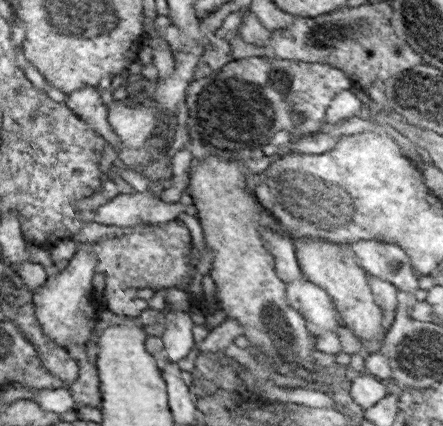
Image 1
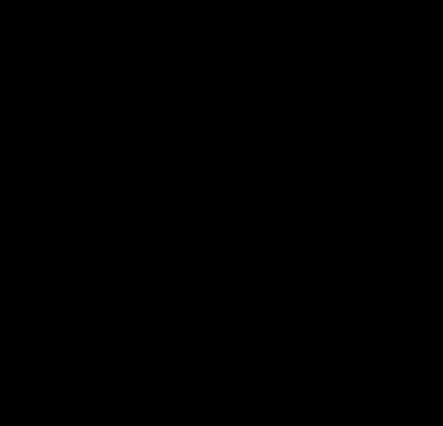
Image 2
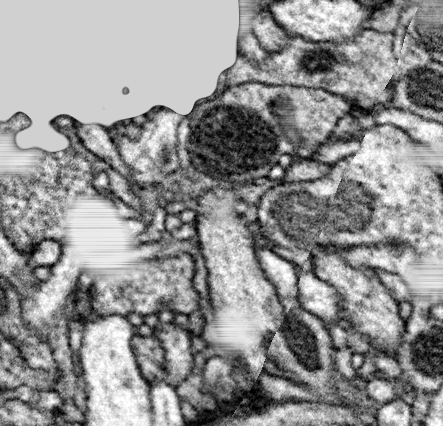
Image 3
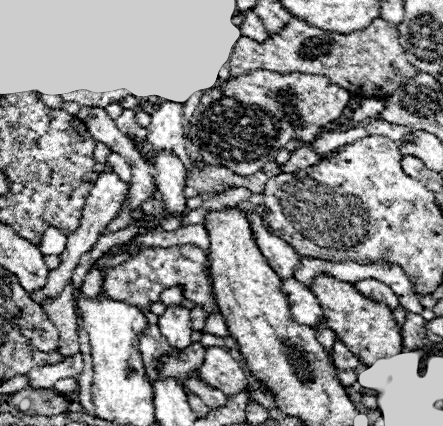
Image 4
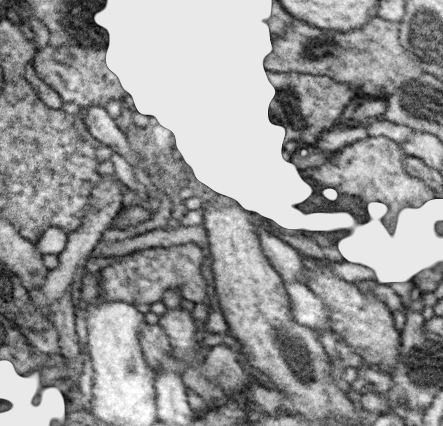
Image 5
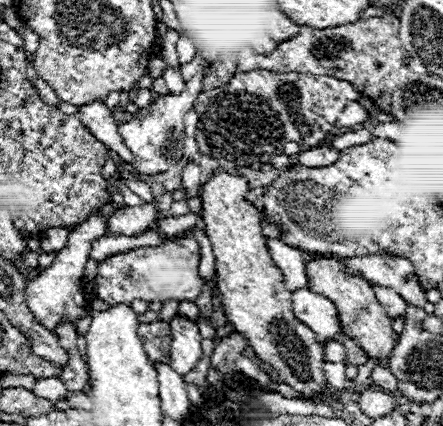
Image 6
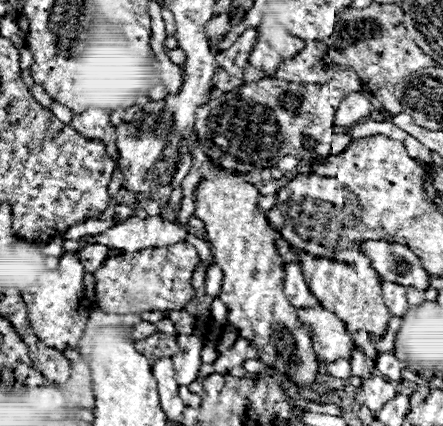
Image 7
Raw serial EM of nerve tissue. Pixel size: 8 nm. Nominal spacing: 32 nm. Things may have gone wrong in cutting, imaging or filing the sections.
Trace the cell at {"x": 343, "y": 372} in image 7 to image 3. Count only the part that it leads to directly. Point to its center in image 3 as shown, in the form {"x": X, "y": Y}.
{"x": 340, "y": 337}

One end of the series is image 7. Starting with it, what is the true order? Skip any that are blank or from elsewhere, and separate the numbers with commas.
7, 1, 6, 3, 5, 4

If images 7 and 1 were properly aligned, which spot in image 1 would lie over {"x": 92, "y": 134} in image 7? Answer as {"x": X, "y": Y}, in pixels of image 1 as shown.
{"x": 83, "y": 111}

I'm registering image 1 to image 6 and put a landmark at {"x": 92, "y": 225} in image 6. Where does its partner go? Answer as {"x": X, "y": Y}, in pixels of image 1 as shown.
{"x": 83, "y": 213}

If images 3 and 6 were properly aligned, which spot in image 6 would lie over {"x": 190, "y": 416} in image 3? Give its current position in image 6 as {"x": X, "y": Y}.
{"x": 196, "y": 403}

